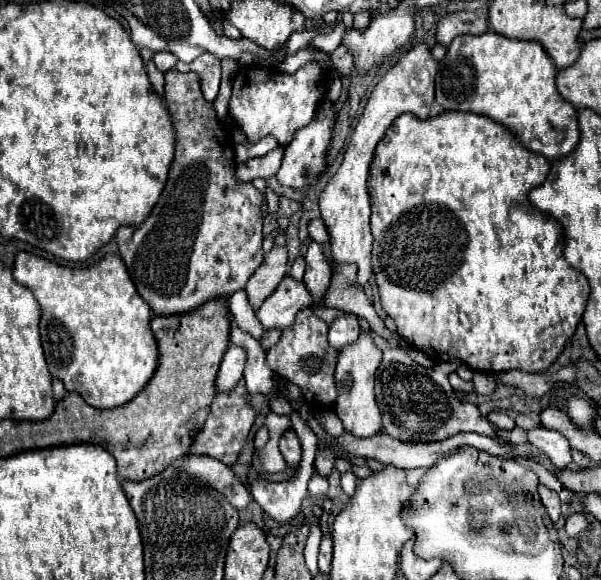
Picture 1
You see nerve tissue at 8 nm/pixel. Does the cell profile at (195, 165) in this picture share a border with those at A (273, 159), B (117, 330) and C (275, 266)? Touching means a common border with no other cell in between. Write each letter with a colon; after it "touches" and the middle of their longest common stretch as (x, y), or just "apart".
A: touches (236, 178)
B: touches (134, 284)
C: touches (255, 270)

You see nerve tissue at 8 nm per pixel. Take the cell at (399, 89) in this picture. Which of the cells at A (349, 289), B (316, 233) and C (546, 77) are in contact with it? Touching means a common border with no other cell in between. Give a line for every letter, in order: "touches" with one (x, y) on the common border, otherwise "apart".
A: touches (356, 271)
B: touches (326, 228)
C: touches (434, 82)

